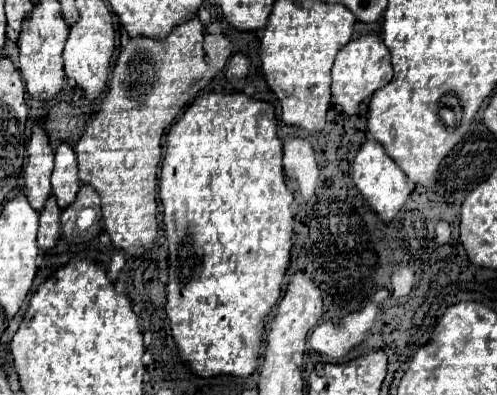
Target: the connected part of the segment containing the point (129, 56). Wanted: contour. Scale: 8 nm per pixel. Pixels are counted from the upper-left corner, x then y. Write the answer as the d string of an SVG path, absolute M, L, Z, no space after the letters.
M198 17L174 27L166 41L130 39L128 45L120 51L118 61L112 69L112 79L106 99L102 99L102 109L92 115L82 139L76 145L78 179L82 185L90 185L98 191L102 199L104 229L110 235L114 247L122 249L128 257L140 257L142 253L148 253L154 247L154 239L158 233L156 183L158 165L162 159L162 135L180 115L182 107L190 105L194 97L220 72L206 63L202 41L204 27Z

